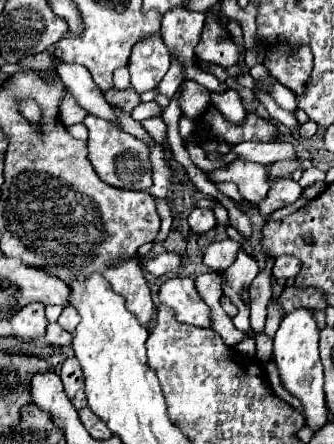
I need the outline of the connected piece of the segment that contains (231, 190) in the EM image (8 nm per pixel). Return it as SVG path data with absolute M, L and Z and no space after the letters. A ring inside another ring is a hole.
M214 182L214 184L226 196L234 199L235 201L237 201L239 203L246 202L246 200L239 193L236 184L234 184L232 182Z

